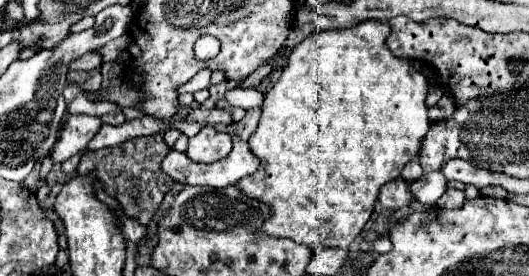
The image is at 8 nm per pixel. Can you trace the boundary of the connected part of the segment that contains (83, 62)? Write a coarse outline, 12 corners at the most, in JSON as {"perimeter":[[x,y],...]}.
{"perimeter":[[86,53],[70,65],[70,71],[88,71],[102,65],[98,53]]}

